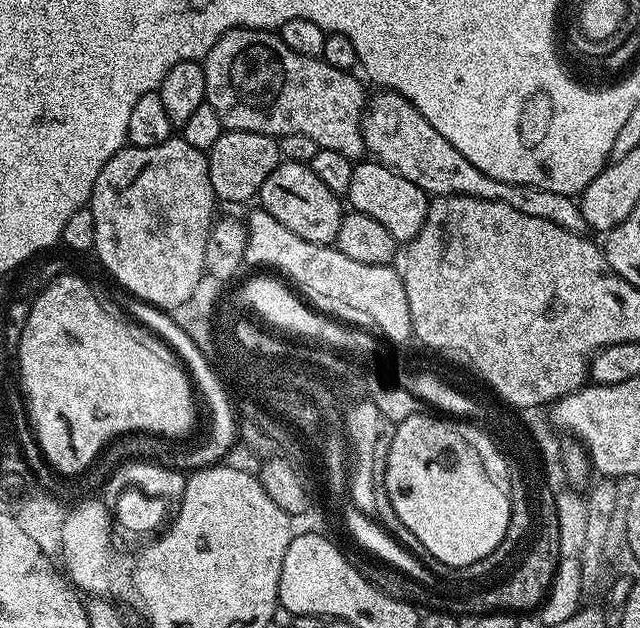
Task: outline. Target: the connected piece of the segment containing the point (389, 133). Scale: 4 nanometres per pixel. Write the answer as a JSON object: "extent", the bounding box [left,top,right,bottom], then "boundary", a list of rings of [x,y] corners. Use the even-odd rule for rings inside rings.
{"extent":[362,90,588,234],"boundary":[[[393,90],[376,93],[380,94],[374,95],[373,98],[371,95],[362,123],[367,153],[369,155],[372,153],[376,157],[373,159],[379,165],[386,166],[389,171],[402,175],[406,182],[418,184],[418,188],[425,195],[461,194],[482,200],[494,200],[502,204],[510,204],[510,208],[518,208],[518,212],[526,212],[526,216],[538,216],[538,220],[550,220],[550,224],[558,224],[558,228],[566,228],[575,234],[584,234],[588,230],[586,220],[580,211],[579,201],[573,195],[546,192],[542,188],[526,184],[510,184],[502,180],[494,180],[490,176],[486,176],[486,172],[478,172],[478,168],[474,168],[474,164],[470,164],[470,160],[466,160],[466,156],[462,156],[462,152],[458,152],[458,148],[454,148],[454,144],[450,144],[450,140],[446,140],[446,136],[442,136],[442,132],[433,128],[430,120],[426,120],[426,116],[422,116],[422,112],[418,112],[418,108],[414,108],[414,104],[410,104],[410,100],[406,100],[400,94],[395,94]]]}

